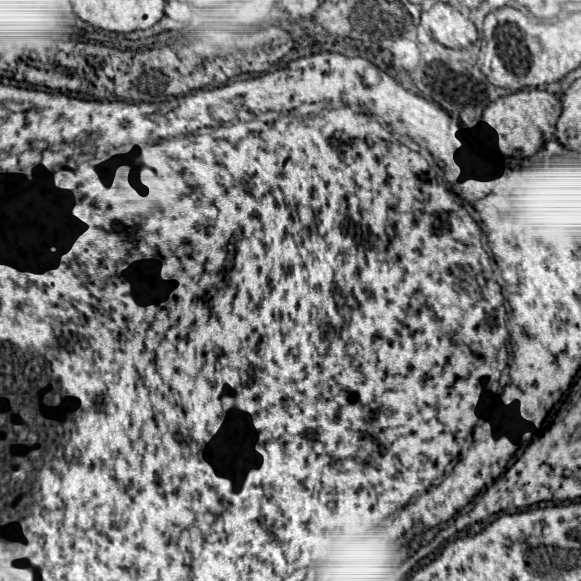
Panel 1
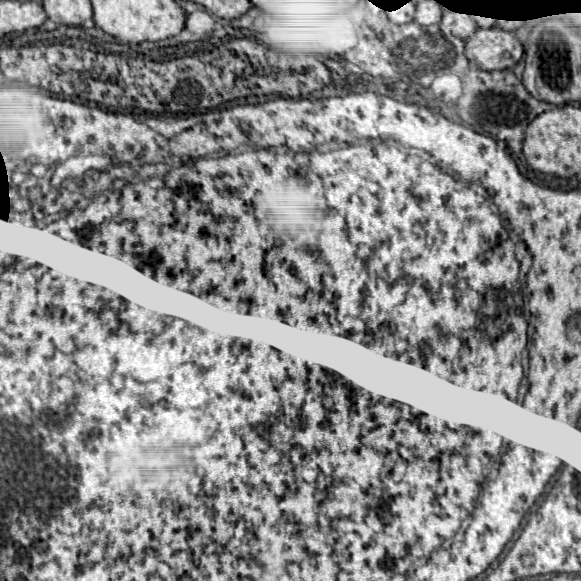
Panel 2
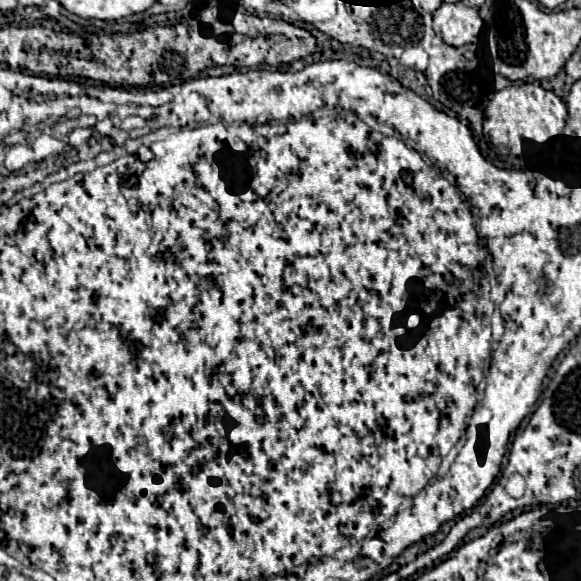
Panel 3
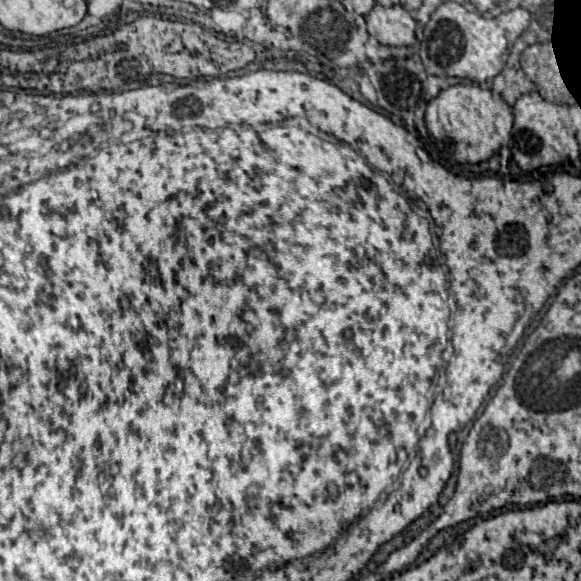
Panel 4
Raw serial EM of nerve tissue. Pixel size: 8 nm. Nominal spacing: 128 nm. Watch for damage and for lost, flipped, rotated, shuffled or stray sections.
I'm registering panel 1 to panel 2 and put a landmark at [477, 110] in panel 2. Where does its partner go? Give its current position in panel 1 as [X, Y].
[434, 84]

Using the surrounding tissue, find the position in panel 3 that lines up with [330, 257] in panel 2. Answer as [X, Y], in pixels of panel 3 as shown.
[294, 226]

